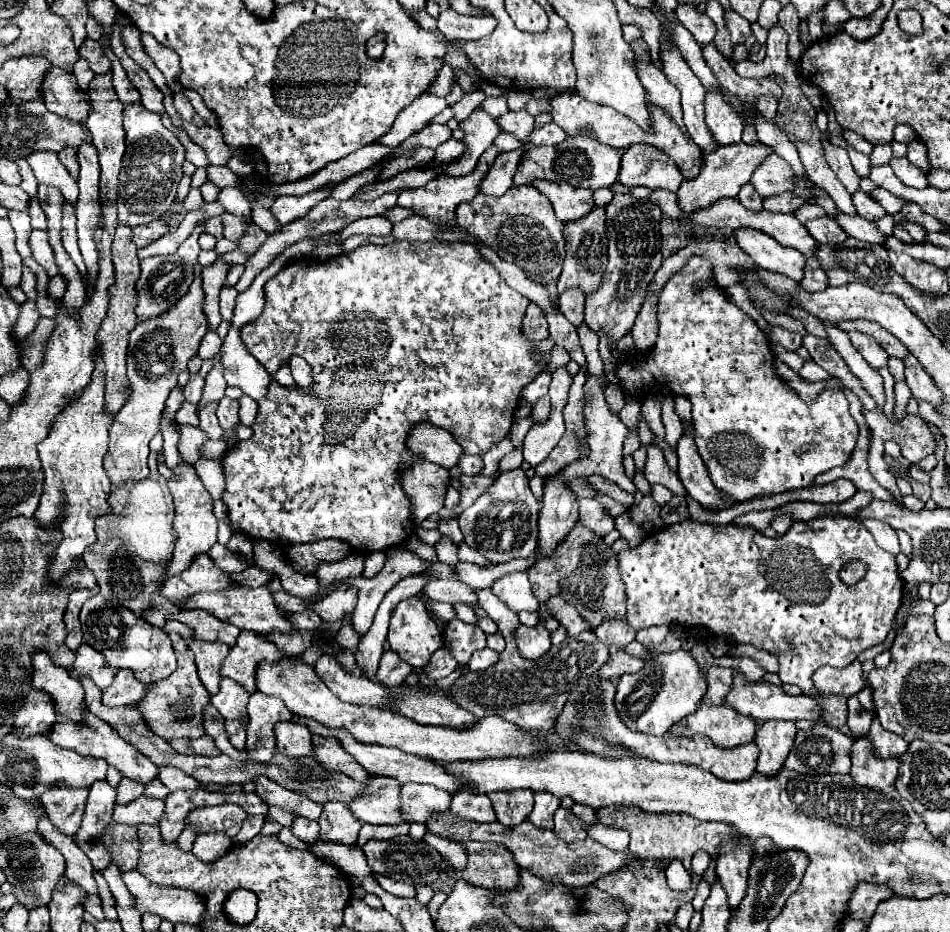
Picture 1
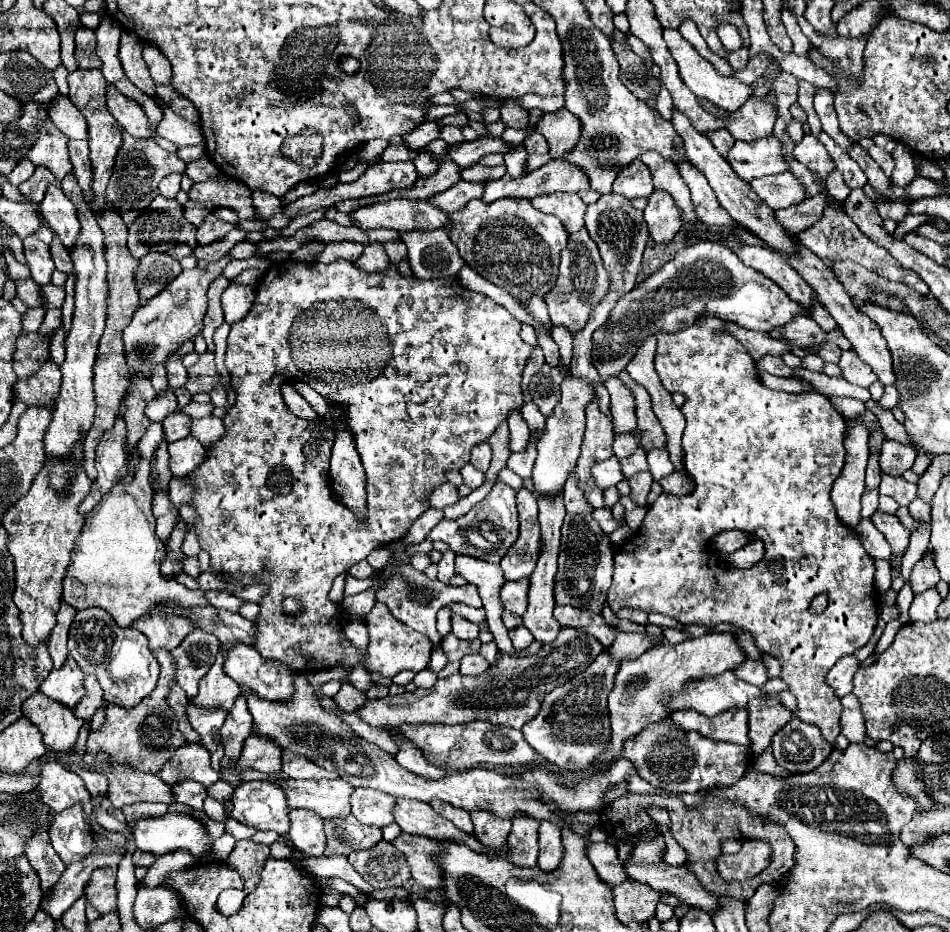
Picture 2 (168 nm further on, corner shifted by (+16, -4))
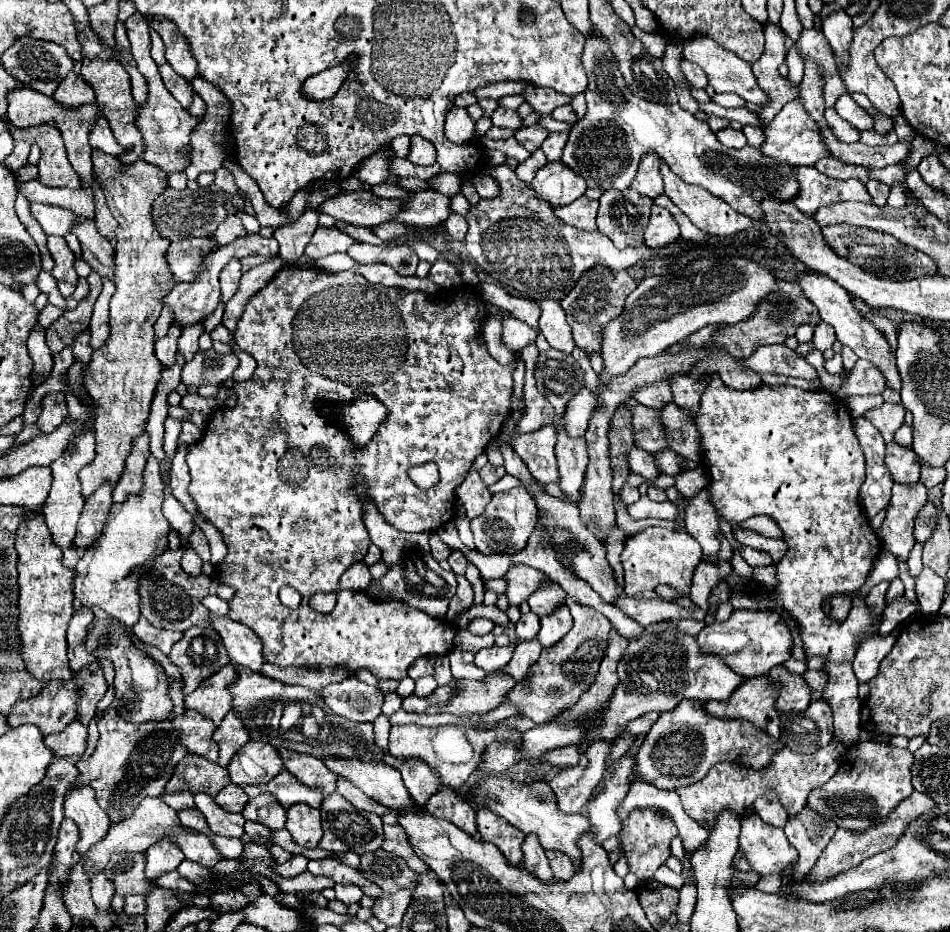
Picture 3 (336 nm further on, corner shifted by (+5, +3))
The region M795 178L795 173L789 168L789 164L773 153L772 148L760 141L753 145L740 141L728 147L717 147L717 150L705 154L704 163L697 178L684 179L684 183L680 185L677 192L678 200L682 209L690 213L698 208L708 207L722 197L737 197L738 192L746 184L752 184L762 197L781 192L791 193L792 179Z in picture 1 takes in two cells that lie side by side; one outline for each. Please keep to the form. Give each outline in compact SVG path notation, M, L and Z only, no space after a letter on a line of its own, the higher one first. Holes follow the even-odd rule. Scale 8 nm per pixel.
M740 141L728 145L728 147L717 147L717 150L705 154L704 163L697 178L684 179L684 183L680 185L677 192L680 206L684 211L690 213L698 208L708 207L722 197L737 197L743 186L749 184L756 165L772 153L772 148L765 146L760 141L753 145Z
M772 153L756 165L756 169L753 169L749 184L752 184L760 196L773 196L774 193L791 193L792 179L795 178L795 173L789 168L789 164Z

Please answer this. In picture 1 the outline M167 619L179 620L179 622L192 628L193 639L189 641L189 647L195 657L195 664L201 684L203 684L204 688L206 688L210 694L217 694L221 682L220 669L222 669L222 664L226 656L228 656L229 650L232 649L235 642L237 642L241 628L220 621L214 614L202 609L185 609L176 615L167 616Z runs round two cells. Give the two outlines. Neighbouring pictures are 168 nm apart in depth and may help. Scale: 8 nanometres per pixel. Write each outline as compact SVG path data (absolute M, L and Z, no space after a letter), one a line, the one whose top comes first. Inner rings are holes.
M185 609L176 615L167 616L167 619L179 620L193 630L193 639L205 642L220 641L231 649L240 635L241 628L233 624L220 621L207 610Z
M195 639L189 641L189 647L195 657L201 684L210 694L217 694L221 682L220 669L231 648L220 641L205 642Z

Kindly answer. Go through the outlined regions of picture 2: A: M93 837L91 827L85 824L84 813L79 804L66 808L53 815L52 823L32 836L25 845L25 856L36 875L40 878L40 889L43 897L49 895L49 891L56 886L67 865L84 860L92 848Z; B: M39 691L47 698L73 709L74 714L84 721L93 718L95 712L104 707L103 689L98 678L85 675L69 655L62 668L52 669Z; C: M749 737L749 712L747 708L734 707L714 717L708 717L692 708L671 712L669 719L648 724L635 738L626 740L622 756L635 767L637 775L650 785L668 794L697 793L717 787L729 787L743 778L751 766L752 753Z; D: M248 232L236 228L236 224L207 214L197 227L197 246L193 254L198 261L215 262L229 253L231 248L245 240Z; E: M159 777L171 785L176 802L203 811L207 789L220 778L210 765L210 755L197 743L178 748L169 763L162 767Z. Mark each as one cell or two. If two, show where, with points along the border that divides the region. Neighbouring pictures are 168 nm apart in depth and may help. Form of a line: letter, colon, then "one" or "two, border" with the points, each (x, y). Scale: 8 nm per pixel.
A: two, border (48, 826), (47, 834), (51, 847), (67, 864)
B: two, border (85, 675), (82, 680), (84, 692), (74, 708)
C: two, border (668, 719), (671, 719), (683, 729), (696, 730), (712, 739), (731, 741), (748, 747)
D: two, border (235, 228), (212, 243), (197, 245)
E: two, border (171, 785), (180, 780), (193, 779), (206, 789)

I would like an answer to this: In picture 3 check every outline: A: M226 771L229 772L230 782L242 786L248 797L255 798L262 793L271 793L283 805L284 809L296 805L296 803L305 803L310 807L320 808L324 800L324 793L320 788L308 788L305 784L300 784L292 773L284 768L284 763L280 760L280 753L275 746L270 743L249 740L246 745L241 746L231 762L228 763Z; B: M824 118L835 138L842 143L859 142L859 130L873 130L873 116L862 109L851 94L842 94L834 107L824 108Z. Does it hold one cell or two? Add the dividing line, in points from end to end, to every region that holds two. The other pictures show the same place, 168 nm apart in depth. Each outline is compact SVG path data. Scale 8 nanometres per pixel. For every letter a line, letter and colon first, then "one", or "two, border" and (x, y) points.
A: two, border (283, 767), (267, 782), (245, 784), (242, 786)
B: two, border (834, 107), (842, 118), (858, 130)

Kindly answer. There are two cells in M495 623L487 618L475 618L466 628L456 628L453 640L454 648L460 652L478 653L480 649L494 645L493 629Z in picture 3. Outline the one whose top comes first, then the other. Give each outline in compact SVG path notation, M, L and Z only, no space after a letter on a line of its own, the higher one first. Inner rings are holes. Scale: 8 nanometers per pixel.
M484 617L475 618L466 625L467 631L469 631L469 633L474 633L474 635L477 636L487 635L493 632L494 628L495 623Z
M456 628L455 637L453 640L454 648L460 652L478 653L480 649L491 647L494 645L493 632L477 636L474 633L469 633L466 628Z

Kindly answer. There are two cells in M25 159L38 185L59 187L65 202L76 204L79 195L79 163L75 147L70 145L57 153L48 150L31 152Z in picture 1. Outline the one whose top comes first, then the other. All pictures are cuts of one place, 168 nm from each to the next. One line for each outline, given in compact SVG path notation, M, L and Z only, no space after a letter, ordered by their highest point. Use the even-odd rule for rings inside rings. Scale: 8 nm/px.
M70 145L69 147L60 149L60 152L57 152L57 156L60 160L60 163L62 163L66 170L68 170L68 173L70 173L70 176L78 179L79 163L76 156L76 148Z
M40 150L25 157L38 185L59 187L65 202L75 205L79 195L77 179L60 163L56 152Z

